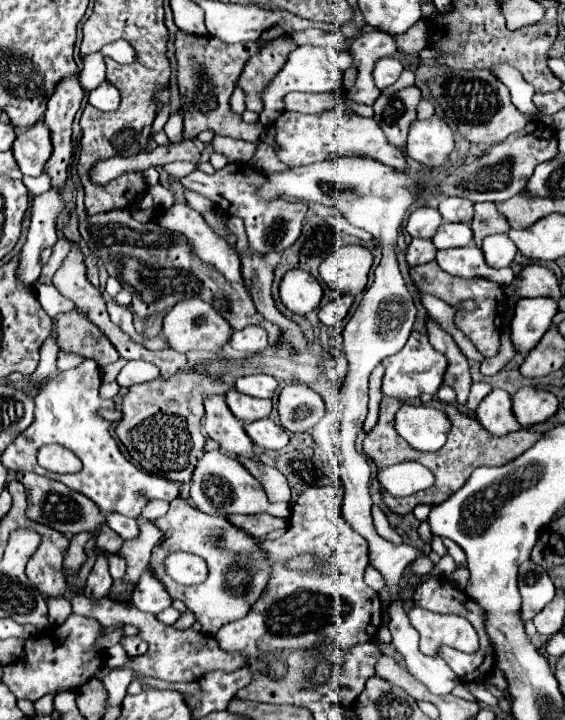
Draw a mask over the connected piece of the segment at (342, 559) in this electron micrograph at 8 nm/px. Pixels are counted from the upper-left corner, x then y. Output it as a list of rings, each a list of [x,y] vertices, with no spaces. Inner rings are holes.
[[[340,485],[308,487],[308,491],[304,491],[304,493],[298,497],[298,501],[292,505],[292,515],[290,515],[290,527],[288,527],[288,531],[286,531],[280,539],[276,539],[276,541],[264,541],[264,543],[262,543],[262,547],[266,549],[268,557],[274,559],[270,583],[268,583],[262,599],[260,599],[260,601],[254,605],[254,609],[250,611],[250,615],[242,617],[242,619],[238,619],[238,621],[234,621],[234,623],[224,625],[224,627],[216,633],[216,639],[218,639],[218,643],[220,643],[222,649],[226,649],[226,651],[240,651],[242,655],[252,657],[252,655],[264,655],[264,653],[280,653],[280,651],[284,651],[284,649],[312,649],[312,647],[318,647],[318,645],[324,645],[324,643],[332,643],[332,645],[336,645],[336,647],[340,647],[340,649],[350,649],[350,647],[356,645],[356,643],[372,641],[372,639],[374,639],[374,635],[378,633],[378,627],[382,625],[382,605],[380,605],[378,593],[376,593],[374,589],[370,589],[370,587],[364,583],[364,579],[362,579],[362,577],[364,577],[364,569],[366,569],[366,565],[368,565],[368,549],[366,549],[368,543],[366,543],[364,537],[360,537],[360,535],[346,523],[346,519],[342,517],[342,505],[344,505],[344,487],[340,487]],[[304,553],[314,555],[314,559],[316,559],[320,565],[314,567],[312,571],[306,571],[306,569],[310,569],[312,565],[316,565],[316,561],[314,561],[310,555],[304,555]],[[296,555],[304,555],[304,557],[290,559],[290,557],[296,557]],[[286,559],[290,559],[290,561],[288,561],[288,567],[298,569],[298,571],[286,569],[286,567],[284,567],[284,561],[286,561]]]

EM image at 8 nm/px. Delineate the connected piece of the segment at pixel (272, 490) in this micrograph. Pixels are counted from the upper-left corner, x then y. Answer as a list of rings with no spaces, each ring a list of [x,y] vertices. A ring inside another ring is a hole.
[[[240,459],[240,461],[262,483],[262,487],[264,487],[270,503],[290,501],[290,487],[288,487],[284,475],[276,467],[268,467],[264,463],[254,463],[254,461],[248,461],[248,459]]]

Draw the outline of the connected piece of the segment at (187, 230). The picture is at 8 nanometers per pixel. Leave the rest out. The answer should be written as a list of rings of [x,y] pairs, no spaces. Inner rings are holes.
[[[174,203],[172,207],[168,207],[168,209],[164,209],[164,211],[156,211],[154,215],[156,215],[156,221],[160,219],[160,221],[158,221],[160,227],[164,227],[164,229],[172,229],[172,231],[178,231],[180,235],[184,235],[186,241],[190,243],[192,253],[194,253],[196,257],[200,257],[204,263],[214,265],[214,267],[216,267],[228,281],[236,281],[236,283],[242,281],[242,273],[240,273],[240,257],[238,257],[238,253],[230,247],[230,243],[228,243],[224,237],[220,237],[220,235],[218,235],[218,233],[204,221],[204,217],[202,217],[198,211],[190,209],[188,205]]]

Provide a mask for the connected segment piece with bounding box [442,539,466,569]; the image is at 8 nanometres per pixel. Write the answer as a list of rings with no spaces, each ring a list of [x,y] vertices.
[[[442,539],[442,541],[447,549],[448,554],[453,558],[454,562],[456,562],[457,568],[461,568],[463,563],[466,561],[464,551],[456,543],[452,543],[453,541],[450,539]]]

